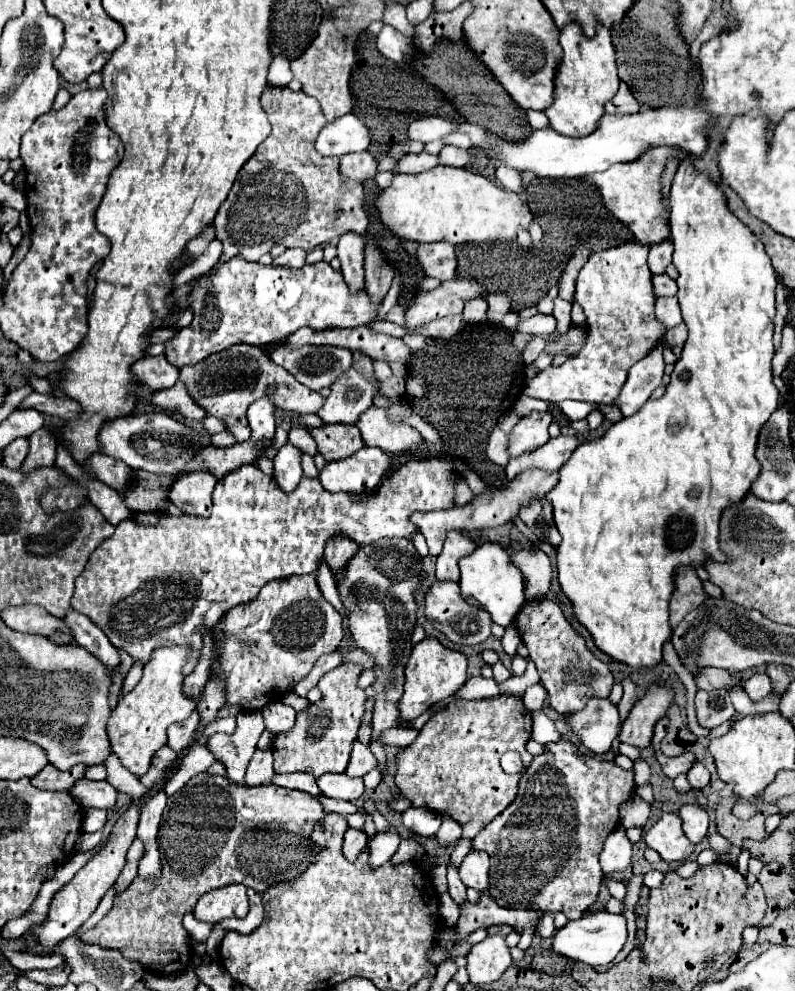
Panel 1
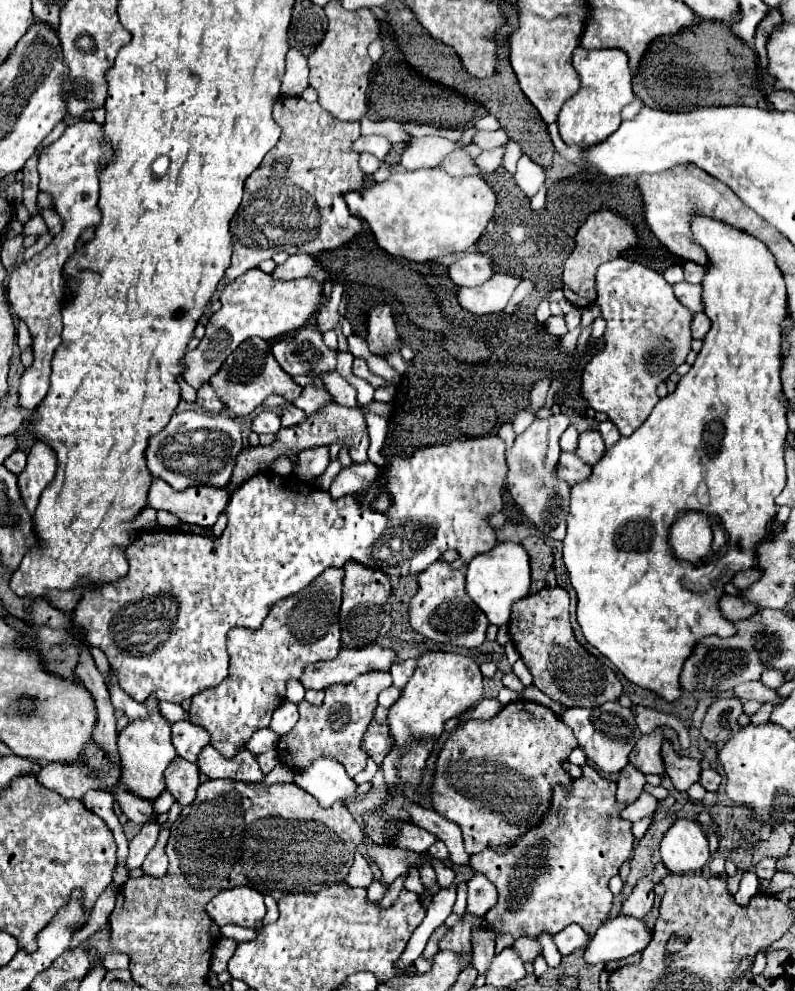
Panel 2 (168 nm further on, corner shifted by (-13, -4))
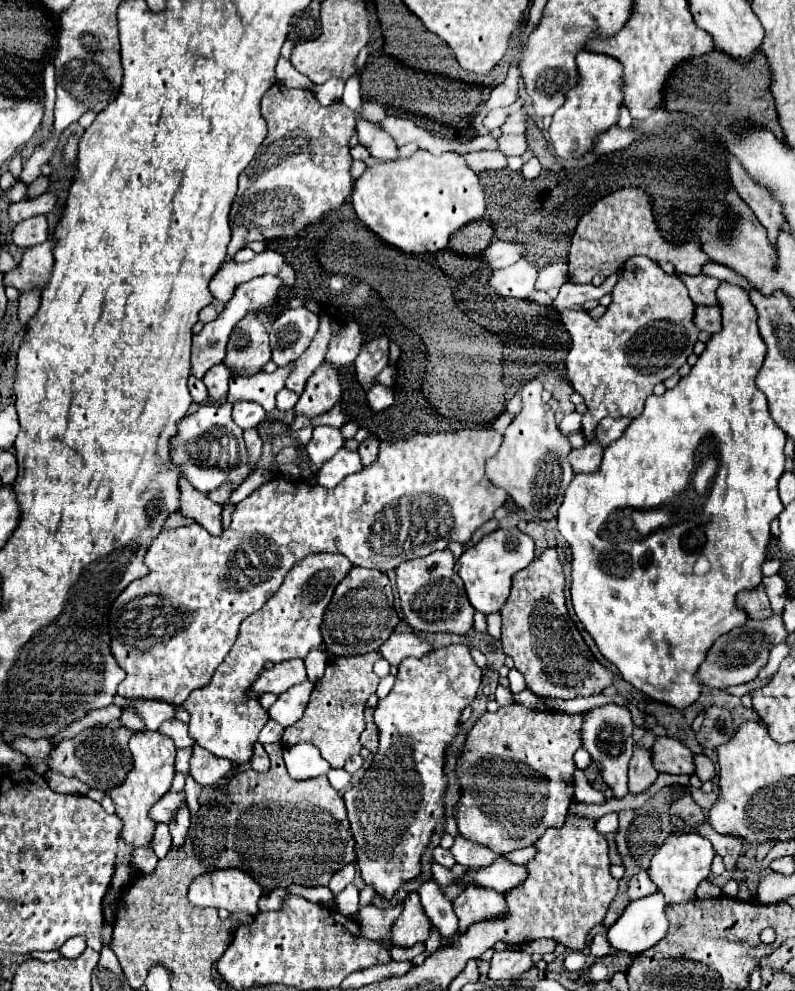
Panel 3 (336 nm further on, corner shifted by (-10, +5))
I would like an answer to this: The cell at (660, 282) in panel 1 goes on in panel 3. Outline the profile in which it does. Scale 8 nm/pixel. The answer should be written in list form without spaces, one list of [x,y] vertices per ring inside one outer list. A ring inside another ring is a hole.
[[[699,274],[699,276],[681,276],[681,280],[685,282],[691,300],[699,306],[715,306],[717,304],[717,286],[721,284],[717,278],[711,278],[707,274]]]

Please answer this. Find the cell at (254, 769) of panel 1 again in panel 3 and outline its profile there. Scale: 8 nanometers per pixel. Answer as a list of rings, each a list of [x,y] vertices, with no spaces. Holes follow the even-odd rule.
[[[257,744],[257,746],[255,746],[251,768],[253,768],[253,770],[257,770],[257,772],[265,772],[265,770],[269,770],[269,756],[265,754],[265,750],[263,750],[263,746],[261,746],[261,744]]]

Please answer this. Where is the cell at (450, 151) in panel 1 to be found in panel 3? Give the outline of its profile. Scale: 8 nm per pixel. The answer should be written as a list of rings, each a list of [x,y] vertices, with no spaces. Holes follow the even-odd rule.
[[[526,134],[502,135],[499,138],[499,150],[503,150],[507,156],[521,156],[527,150]]]

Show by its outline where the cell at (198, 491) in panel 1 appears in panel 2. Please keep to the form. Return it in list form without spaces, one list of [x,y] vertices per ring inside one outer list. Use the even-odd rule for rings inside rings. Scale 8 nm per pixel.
[[[152,477],[152,485],[148,489],[148,505],[164,511],[174,513],[180,521],[212,527],[218,515],[224,511],[228,503],[228,489],[210,487],[210,485],[196,485],[188,487],[186,491],[174,491],[164,479]]]

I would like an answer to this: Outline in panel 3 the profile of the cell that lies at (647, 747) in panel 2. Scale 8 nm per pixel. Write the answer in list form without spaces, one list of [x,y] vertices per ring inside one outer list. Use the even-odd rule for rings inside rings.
[[[637,746],[629,762],[629,792],[645,792],[657,780],[657,776],[657,770],[653,770],[653,764],[649,762],[649,750]]]

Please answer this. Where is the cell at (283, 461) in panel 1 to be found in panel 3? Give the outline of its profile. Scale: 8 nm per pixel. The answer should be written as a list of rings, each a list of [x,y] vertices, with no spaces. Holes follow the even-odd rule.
[[[317,426],[315,432],[313,432],[311,442],[305,448],[307,448],[307,454],[309,454],[311,462],[315,462],[317,466],[321,466],[339,448],[343,448],[345,442],[347,442],[347,438],[341,434],[339,428],[333,428],[333,426]]]

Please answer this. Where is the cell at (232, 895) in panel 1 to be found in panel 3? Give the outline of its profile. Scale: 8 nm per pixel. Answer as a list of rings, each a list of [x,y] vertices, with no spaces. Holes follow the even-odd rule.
[[[223,868],[197,876],[189,886],[187,898],[195,906],[213,906],[255,916],[259,912],[257,902],[261,894],[263,888],[249,874],[237,868]]]

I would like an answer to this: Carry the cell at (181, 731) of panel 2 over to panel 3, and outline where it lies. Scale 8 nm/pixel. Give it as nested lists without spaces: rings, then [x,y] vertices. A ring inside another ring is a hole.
[[[165,720],[161,726],[159,726],[159,732],[167,738],[171,738],[175,742],[177,748],[187,748],[187,746],[193,746],[193,738],[189,738],[189,732],[187,732],[187,724],[179,722],[179,720]]]

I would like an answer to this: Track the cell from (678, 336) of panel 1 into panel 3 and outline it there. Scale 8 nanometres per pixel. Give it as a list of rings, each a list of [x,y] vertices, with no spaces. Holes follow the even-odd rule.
[[[697,306],[693,322],[697,328],[715,334],[721,330],[721,310],[717,306]]]

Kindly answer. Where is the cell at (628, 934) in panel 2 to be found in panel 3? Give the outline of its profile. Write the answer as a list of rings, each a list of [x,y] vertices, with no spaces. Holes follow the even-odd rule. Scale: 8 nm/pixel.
[[[661,892],[631,902],[623,916],[607,930],[611,946],[637,956],[661,942],[669,928],[665,908],[667,902]]]

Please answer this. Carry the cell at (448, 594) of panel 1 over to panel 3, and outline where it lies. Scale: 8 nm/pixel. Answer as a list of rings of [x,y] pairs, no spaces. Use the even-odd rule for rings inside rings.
[[[451,550],[431,552],[425,558],[415,558],[401,562],[395,568],[397,590],[401,598],[401,608],[411,628],[419,632],[453,632],[465,634],[473,628],[473,606],[467,600],[463,582],[455,572],[455,558]]]

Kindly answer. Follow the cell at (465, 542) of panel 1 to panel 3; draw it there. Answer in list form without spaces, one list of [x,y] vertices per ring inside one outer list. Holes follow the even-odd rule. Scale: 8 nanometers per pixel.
[[[465,428],[427,436],[415,434],[397,444],[383,442],[373,466],[351,474],[333,490],[319,484],[287,482],[283,476],[275,476],[275,480],[257,488],[249,498],[237,504],[229,528],[217,538],[199,524],[165,530],[165,534],[153,542],[149,554],[145,554],[145,564],[151,568],[149,576],[131,582],[117,598],[117,604],[113,604],[109,616],[111,652],[117,664],[127,672],[127,678],[119,684],[119,696],[159,698],[169,704],[183,704],[195,688],[209,682],[213,670],[225,660],[225,654],[229,654],[237,638],[239,624],[259,610],[279,590],[287,570],[311,552],[341,552],[353,566],[389,572],[405,560],[441,550],[449,542],[469,542],[473,532],[491,520],[493,512],[507,498],[505,490],[495,488],[485,478],[485,460],[495,454],[499,444],[501,434],[493,428]],[[433,534],[443,534],[445,540],[435,538],[435,542],[431,538]],[[251,540],[253,558],[231,562],[235,552],[241,550],[241,544]]]

